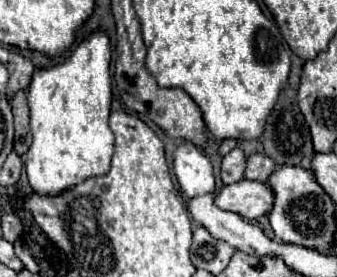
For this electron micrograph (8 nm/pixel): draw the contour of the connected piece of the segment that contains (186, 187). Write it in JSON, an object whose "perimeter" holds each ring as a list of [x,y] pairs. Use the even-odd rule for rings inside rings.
{"perimeter":[[[184,142],[176,148],[174,174],[188,198],[214,192],[212,164],[192,142]]]}

